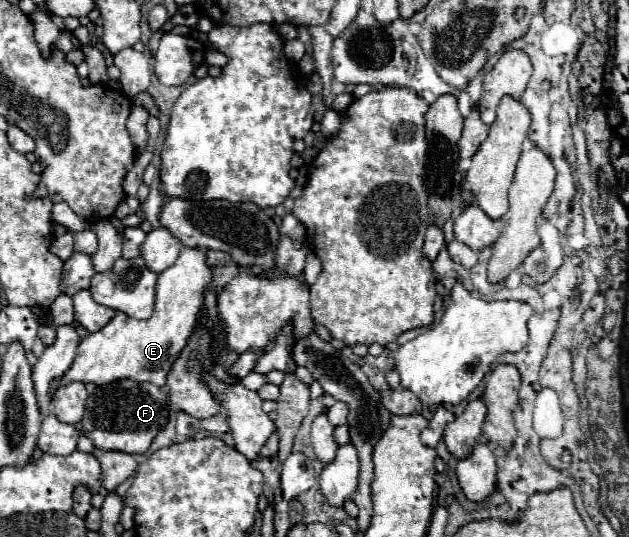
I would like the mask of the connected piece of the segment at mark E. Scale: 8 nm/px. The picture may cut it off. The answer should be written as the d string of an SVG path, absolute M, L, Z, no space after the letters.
M184 247L176 263L158 275L156 285L158 295L152 317L146 321L128 321L128 315L116 313L100 331L86 335L76 349L72 367L64 373L64 377L52 383L50 395L64 383L72 381L106 385L116 379L134 379L150 381L158 387L166 385L166 375L178 353L184 349L186 339L192 335L196 319L202 313L204 293L210 289L210 267L206 265L206 253L202 249Z

